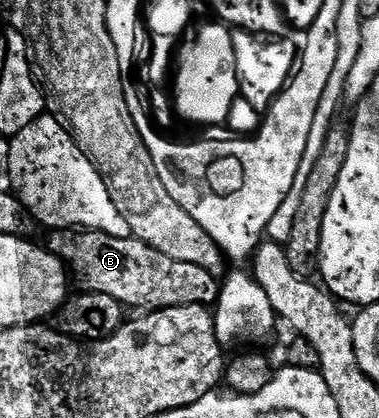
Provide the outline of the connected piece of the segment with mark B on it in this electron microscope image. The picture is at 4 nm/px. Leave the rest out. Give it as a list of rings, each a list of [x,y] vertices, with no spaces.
[[[53,230],[48,235],[49,251],[61,257],[82,289],[111,294],[126,309],[156,310],[188,304],[213,306],[221,294],[221,284],[214,273],[203,270],[203,266],[191,266],[191,262],[167,258],[167,254],[133,236],[115,238],[92,230]]]

